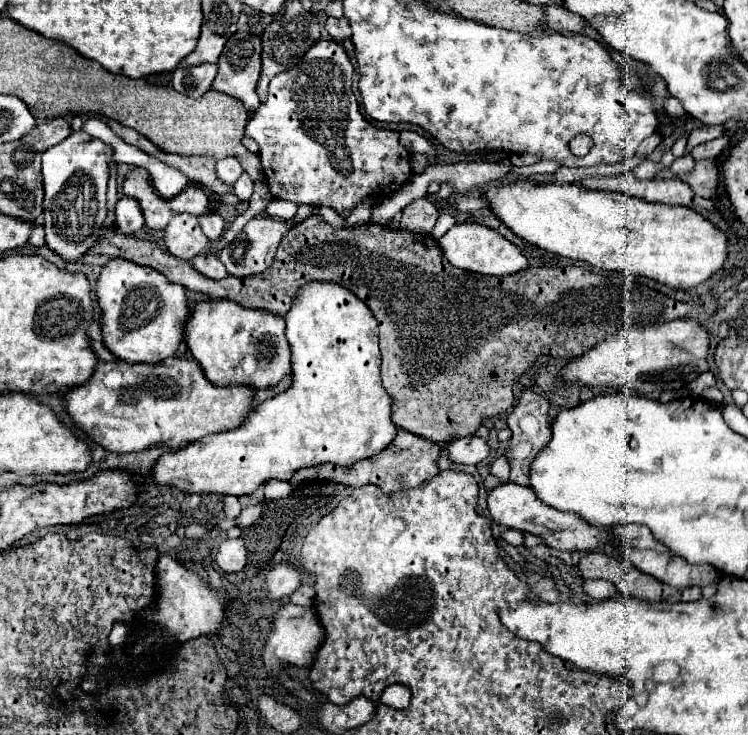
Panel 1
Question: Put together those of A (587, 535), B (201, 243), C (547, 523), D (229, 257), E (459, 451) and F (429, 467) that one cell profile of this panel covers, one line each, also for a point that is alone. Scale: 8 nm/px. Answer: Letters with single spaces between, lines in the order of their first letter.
A C
B
D
E
F

